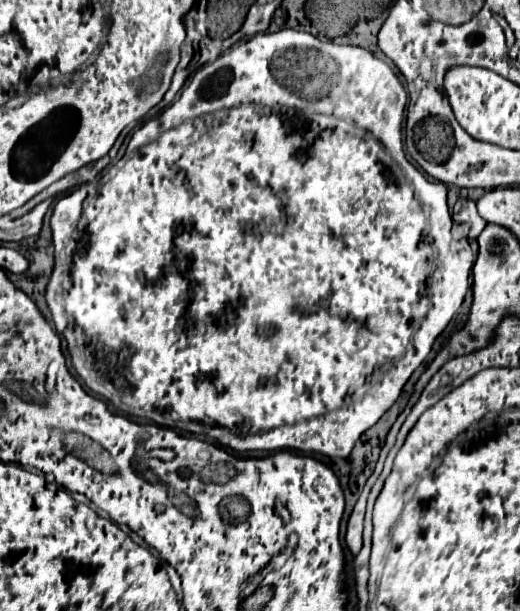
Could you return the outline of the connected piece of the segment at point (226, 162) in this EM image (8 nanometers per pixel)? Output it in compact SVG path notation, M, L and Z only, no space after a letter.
M282 28L282 30L280 29L276 33L258 33L250 41L238 43L238 47L234 47L228 53L220 55L214 63L204 65L190 79L190 83L182 89L180 97L164 111L166 117L160 115L160 117L148 121L148 123L145 123L134 132L127 146L127 153L125 152L125 154L130 154L128 161L117 162L108 167L98 177L99 179L94 182L78 185L70 193L58 197L58 201L54 205L54 211L52 211L52 217L50 217L52 243L54 243L54 271L52 271L50 283L46 287L46 303L48 303L48 309L52 313L56 331L62 333L66 343L68 343L68 353L72 357L72 365L74 365L76 373L84 379L86 387L92 393L108 399L118 411L122 411L126 415L132 415L132 417L154 421L154 423L158 423L162 427L170 427L170 429L178 429L178 431L204 433L204 435L210 435L214 427L220 427L220 429L224 429L224 447L230 447L232 451L238 451L238 453L244 453L244 451L302 451L306 455L318 453L318 455L326 455L326 457L348 457L352 447L354 447L354 443L360 439L360 435L366 429L370 429L394 405L394 401L398 399L404 383L418 369L418 365L426 359L426 355L432 349L434 339L444 331L444 327L448 325L452 315L462 305L464 295L468 291L468 275L470 275L470 269L472 269L472 265L476 261L476 255L474 255L470 243L466 239L454 241L452 235L450 235L452 217L450 217L448 203L446 203L448 187L444 183L428 181L421 171L416 169L416 167L412 167L412 164L404 155L404 149L402 149L402 127L400 127L402 125L402 117L404 117L404 107L406 107L406 91L404 91L400 79L394 75L394 71L384 61L376 59L370 51L366 51L362 47L332 43L332 40L320 39L310 33L296 29Z

